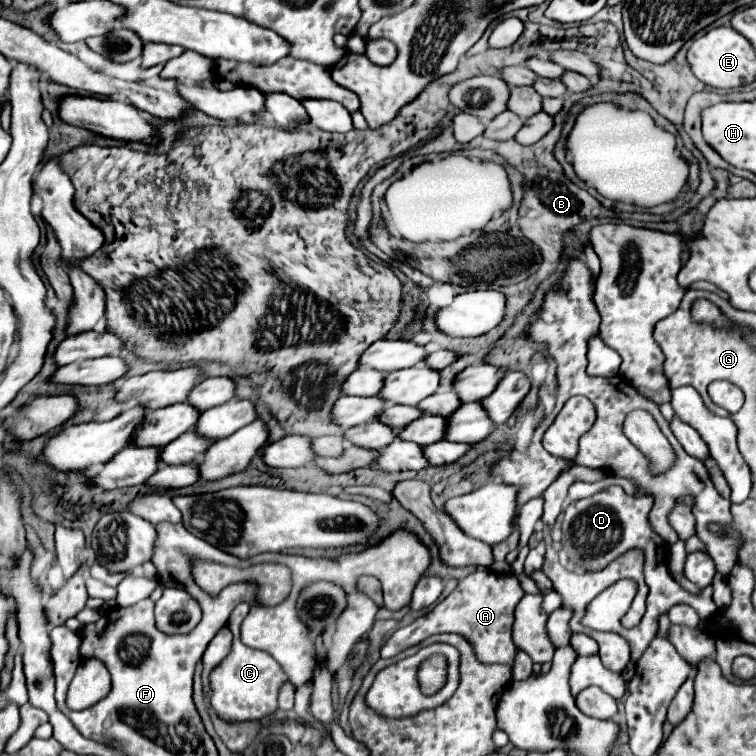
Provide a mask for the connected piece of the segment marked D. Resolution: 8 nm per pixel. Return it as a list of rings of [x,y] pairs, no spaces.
[[[609,486],[607,490],[601,490],[591,498],[583,498],[583,500],[569,504],[565,510],[563,522],[561,522],[561,532],[563,532],[563,538],[561,538],[563,548],[561,550],[565,550],[569,564],[577,570],[591,572],[591,570],[605,568],[611,560],[623,556],[623,552],[629,552],[633,548],[639,548],[643,552],[643,556],[645,556],[643,574],[645,574],[645,582],[649,586],[647,610],[635,628],[621,628],[619,630],[619,634],[627,642],[631,642],[629,646],[631,646],[633,662],[639,660],[639,656],[643,656],[643,652],[647,650],[651,640],[657,636],[659,618],[661,618],[661,614],[669,612],[671,606],[687,604],[687,606],[697,610],[699,618],[711,618],[717,612],[717,606],[711,600],[713,586],[707,586],[699,594],[691,594],[691,592],[683,590],[669,576],[669,572],[667,572],[667,544],[651,530],[651,526],[647,522],[647,514],[649,514],[651,506],[653,506],[653,500],[647,496],[633,498],[633,496],[627,496],[621,486]]]

